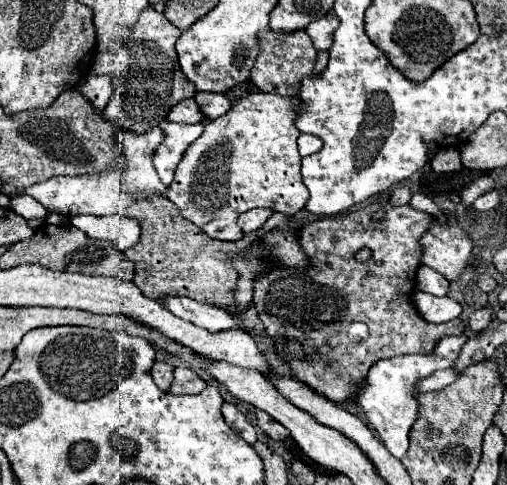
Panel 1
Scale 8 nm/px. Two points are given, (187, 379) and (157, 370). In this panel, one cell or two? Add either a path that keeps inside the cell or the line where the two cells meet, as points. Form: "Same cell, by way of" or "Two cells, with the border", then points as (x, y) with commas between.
Two cells, with the border (170, 391), (173, 382), (173, 371), (175, 368), (175, 364)

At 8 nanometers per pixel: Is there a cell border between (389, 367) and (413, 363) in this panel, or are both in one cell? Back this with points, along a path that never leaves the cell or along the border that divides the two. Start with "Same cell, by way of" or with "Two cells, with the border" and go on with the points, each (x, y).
Same cell, by way of (401, 371)

